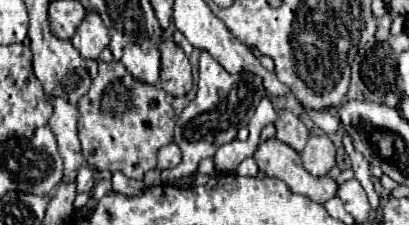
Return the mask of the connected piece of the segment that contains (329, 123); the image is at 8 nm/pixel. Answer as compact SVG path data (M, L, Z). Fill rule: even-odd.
M304 106L306 114L310 116L310 120L322 128L326 134L332 134L332 132L338 132L338 120L330 114L330 112L322 112L322 110L310 110L308 106Z

